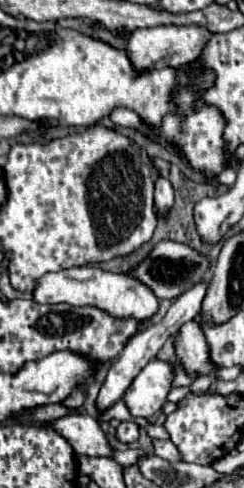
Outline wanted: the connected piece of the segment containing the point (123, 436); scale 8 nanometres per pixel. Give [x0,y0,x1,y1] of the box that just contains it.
[116,421,138,443]

